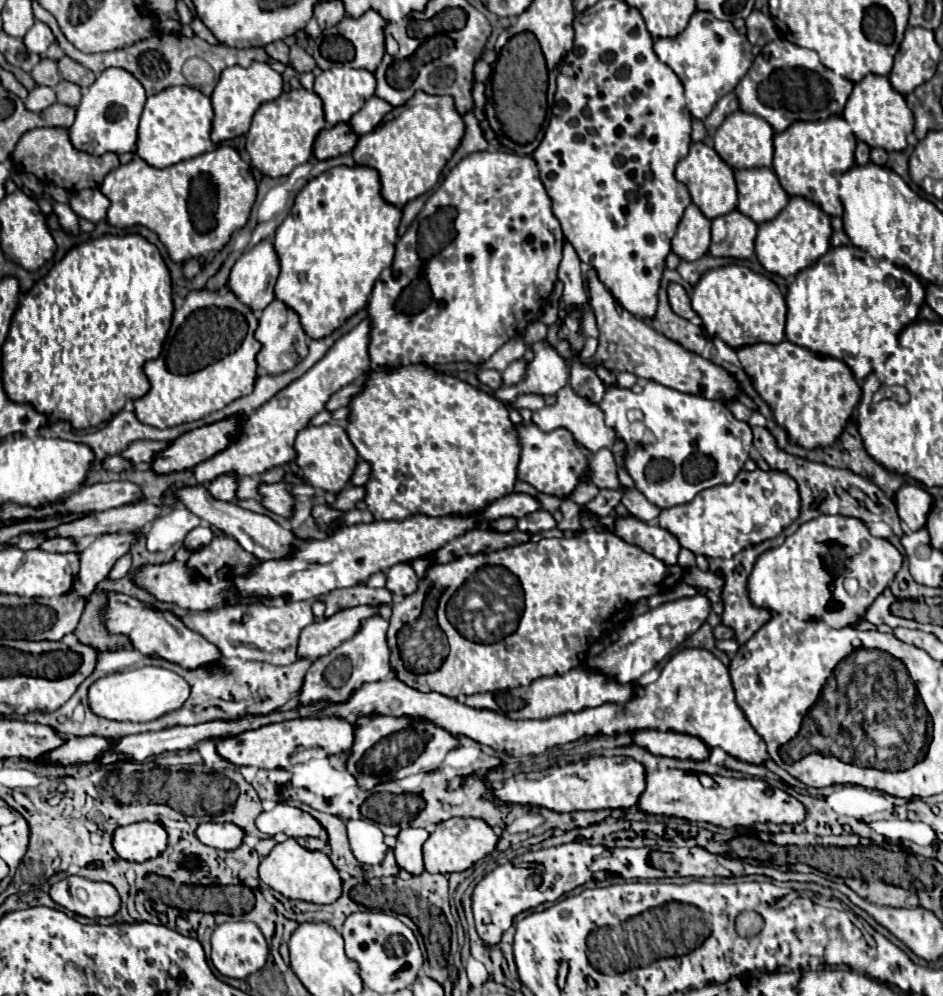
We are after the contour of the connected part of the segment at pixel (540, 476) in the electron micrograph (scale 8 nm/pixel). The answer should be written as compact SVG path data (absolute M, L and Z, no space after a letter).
M536 423L514 425L520 441L520 463L518 463L518 479L530 483L534 489L546 495L554 495L558 499L566 499L572 495L574 487L580 483L584 475L588 475L588 455L590 451L578 443L568 429L558 427L550 433L544 433Z

